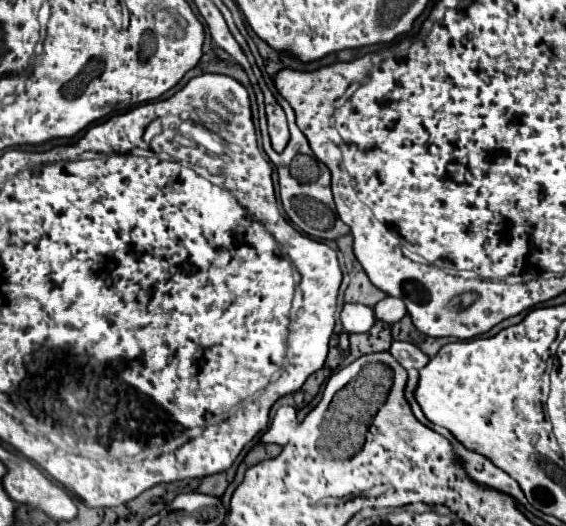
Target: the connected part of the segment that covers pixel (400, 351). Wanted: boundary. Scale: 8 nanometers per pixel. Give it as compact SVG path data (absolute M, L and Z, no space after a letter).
M393 342L389 352L407 370L409 380L405 386L405 394L411 394L411 372L419 372L419 368L423 368L429 362L429 358L425 354L421 354L421 350L417 350L417 346L413 346L409 342Z

